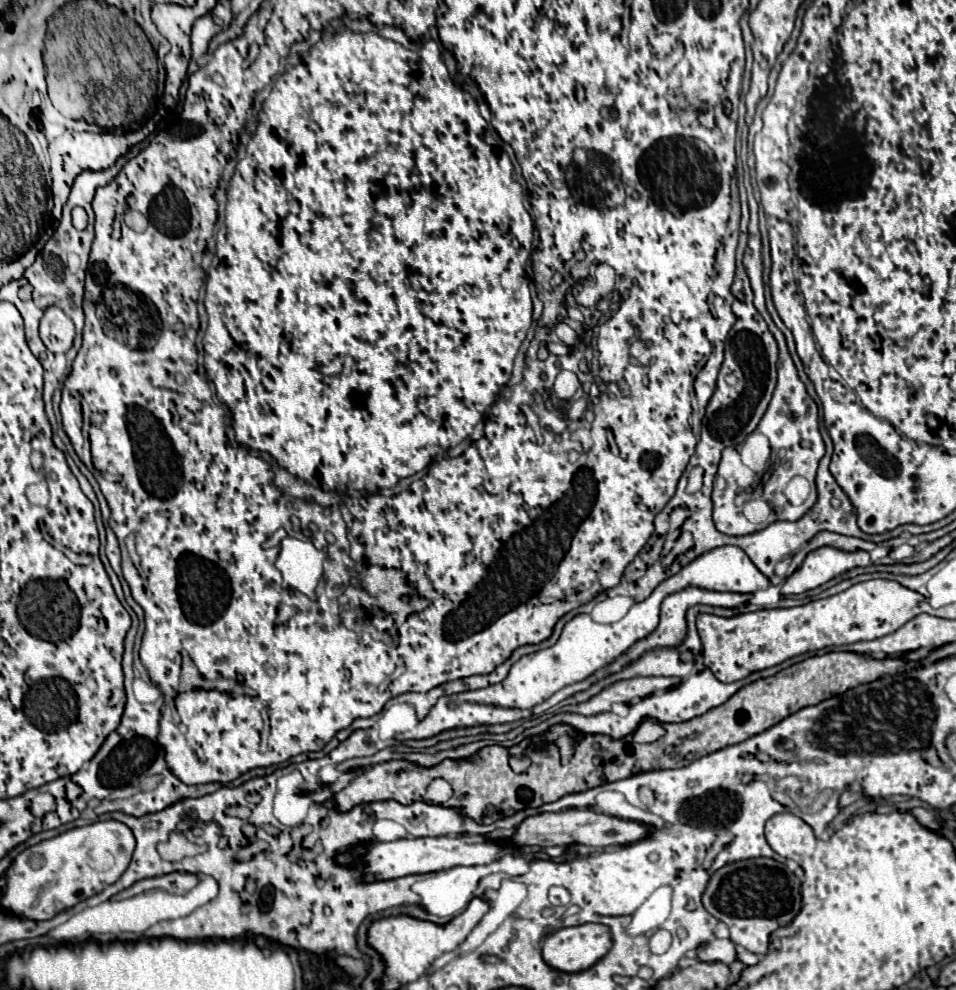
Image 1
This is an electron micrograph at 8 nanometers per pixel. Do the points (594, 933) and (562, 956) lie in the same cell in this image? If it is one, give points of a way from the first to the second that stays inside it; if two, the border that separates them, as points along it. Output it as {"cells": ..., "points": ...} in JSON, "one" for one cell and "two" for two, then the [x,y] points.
{"cells":"one","points":[[581,946]]}

